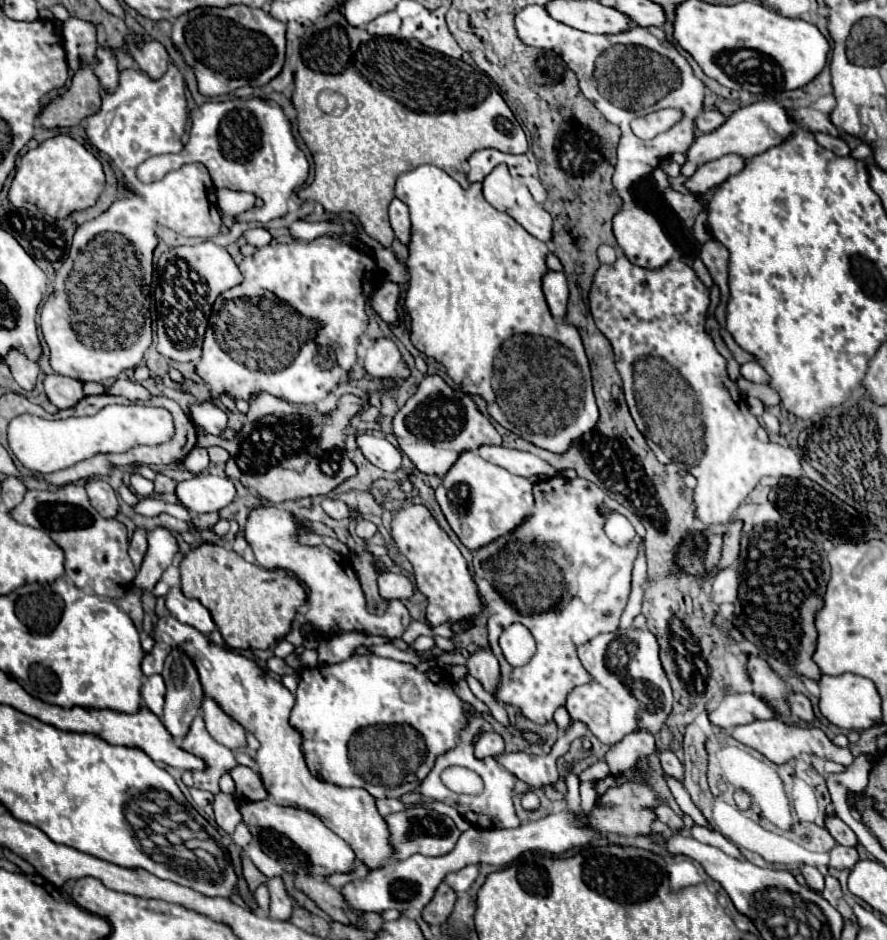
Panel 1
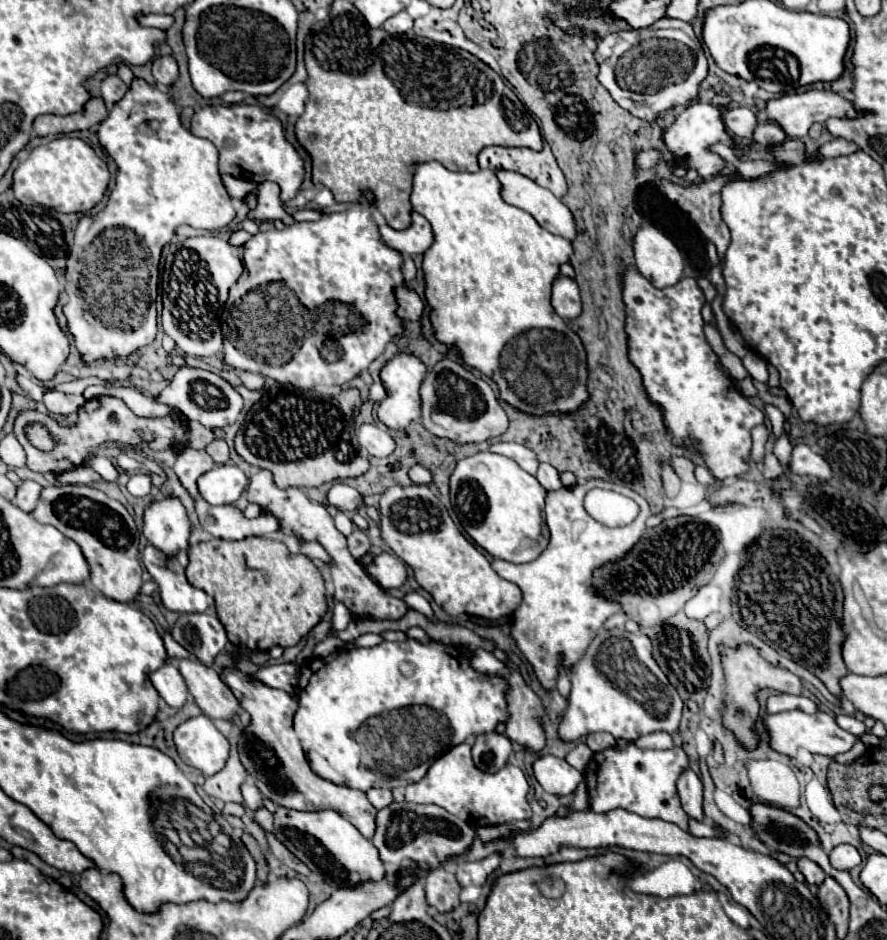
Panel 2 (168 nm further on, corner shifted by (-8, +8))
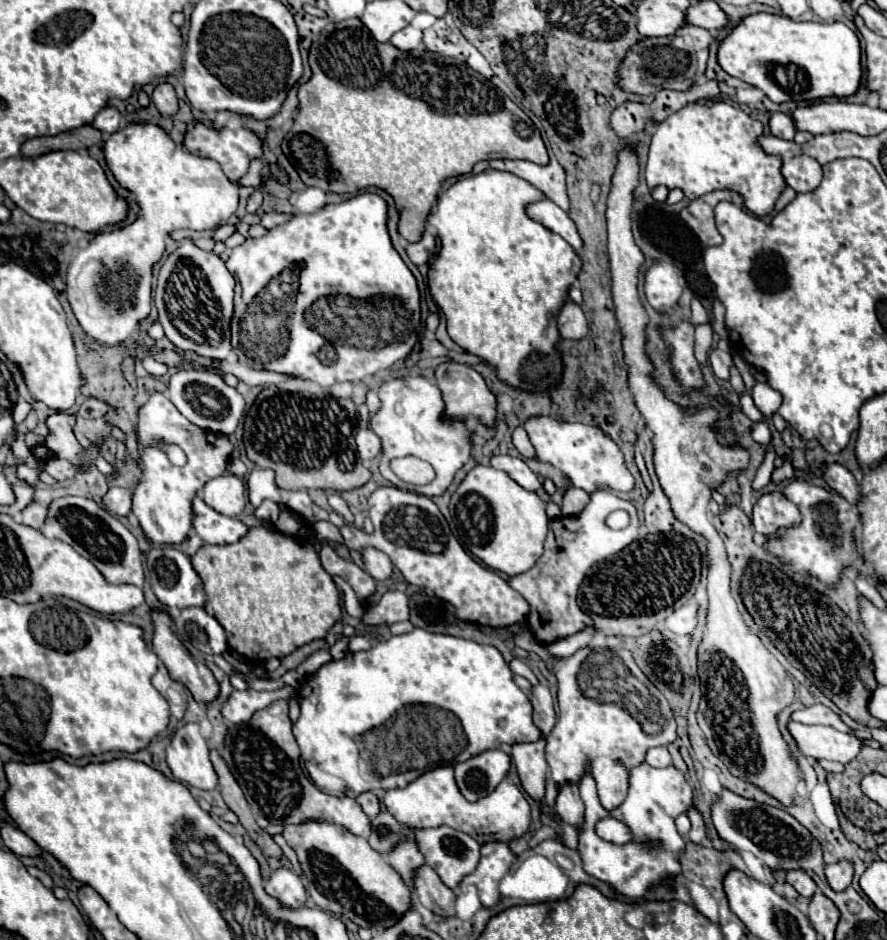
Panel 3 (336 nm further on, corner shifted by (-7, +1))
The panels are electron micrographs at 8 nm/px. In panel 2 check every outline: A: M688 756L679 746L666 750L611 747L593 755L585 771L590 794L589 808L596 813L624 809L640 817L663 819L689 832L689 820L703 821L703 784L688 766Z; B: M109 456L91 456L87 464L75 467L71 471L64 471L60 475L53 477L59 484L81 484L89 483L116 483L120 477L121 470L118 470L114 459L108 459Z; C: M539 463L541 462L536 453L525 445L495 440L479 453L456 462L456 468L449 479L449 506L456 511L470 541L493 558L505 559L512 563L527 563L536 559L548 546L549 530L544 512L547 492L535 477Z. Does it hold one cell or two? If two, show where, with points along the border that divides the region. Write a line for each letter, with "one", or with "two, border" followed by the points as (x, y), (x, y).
A: two, border (687, 765), (677, 776), (676, 789), (681, 807), (691, 817)
B: two, border (87, 463), (97, 472), (107, 481)
C: two, border (487, 449), (508, 456), (521, 468), (534, 476)

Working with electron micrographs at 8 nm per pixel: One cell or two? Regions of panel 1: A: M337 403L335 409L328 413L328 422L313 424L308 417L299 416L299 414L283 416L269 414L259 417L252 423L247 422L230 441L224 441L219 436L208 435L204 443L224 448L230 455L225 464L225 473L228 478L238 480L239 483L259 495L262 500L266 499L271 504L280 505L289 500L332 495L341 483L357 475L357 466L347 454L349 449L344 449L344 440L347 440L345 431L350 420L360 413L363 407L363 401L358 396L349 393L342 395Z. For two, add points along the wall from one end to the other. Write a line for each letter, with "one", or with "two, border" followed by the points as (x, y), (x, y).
A: one

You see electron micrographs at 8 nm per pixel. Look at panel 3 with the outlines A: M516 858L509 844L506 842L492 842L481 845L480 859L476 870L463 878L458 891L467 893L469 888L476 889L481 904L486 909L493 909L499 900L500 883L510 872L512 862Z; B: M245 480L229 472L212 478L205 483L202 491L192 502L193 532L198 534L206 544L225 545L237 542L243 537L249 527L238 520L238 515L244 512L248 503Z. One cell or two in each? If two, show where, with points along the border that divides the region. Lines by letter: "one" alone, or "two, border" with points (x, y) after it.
A: one
B: two, border (199, 494), (209, 506), (220, 513), (237, 517)

